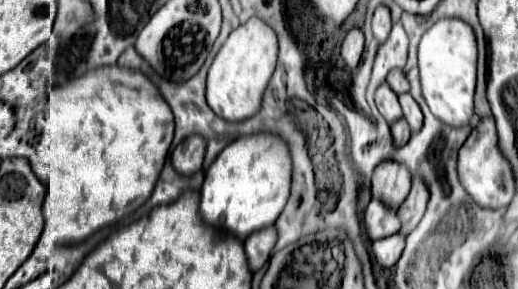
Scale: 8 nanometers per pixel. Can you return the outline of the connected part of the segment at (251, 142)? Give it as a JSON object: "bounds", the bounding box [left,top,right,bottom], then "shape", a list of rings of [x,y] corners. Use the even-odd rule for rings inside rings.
{"bounds":[201,132,291,240],"shape":[[[269,132],[241,136],[225,146],[205,172],[201,188],[201,218],[207,224],[225,228],[245,240],[255,230],[275,224],[289,200],[289,190],[291,156],[285,140]]]}

